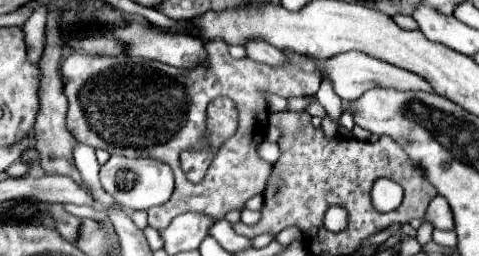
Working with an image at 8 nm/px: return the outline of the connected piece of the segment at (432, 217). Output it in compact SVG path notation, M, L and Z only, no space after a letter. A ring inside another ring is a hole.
M435 196L433 198L433 202L427 208L425 220L431 222L435 228L441 228L441 230L453 230L455 228L451 206L443 196Z

